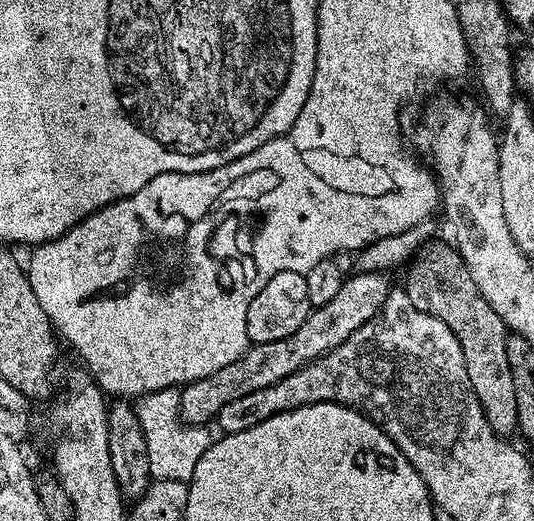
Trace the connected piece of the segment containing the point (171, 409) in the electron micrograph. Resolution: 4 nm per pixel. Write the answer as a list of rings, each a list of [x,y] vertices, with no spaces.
[[[168,387],[158,391],[149,391],[136,400],[135,410],[139,417],[139,425],[143,429],[143,437],[147,441],[147,457],[149,458],[149,473],[153,479],[163,481],[179,481],[188,483],[195,473],[195,465],[199,465],[199,457],[203,457],[206,440],[198,432],[198,424],[186,423],[181,417],[181,392],[177,387]]]

